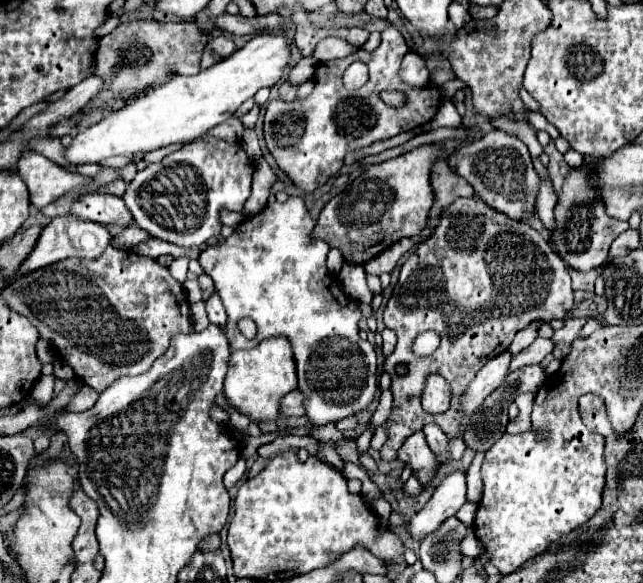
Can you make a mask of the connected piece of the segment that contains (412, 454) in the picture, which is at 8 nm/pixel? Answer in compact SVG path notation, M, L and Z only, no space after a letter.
M413 433L409 439L405 439L405 443L401 445L401 449L397 451L397 457L405 463L411 465L413 471L417 471L417 477L423 485L427 485L431 481L431 477L435 475L435 471L439 469L439 463L433 457L433 451L427 447L425 435Z

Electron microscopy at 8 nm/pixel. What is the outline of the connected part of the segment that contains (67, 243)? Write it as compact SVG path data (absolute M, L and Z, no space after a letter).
M63 215L63 217L55 217L41 233L33 253L29 255L29 259L21 265L19 273L17 275L23 275L23 273L29 273L33 269L41 269L45 265L51 265L55 261L61 261L61 259L67 259L67 257L85 257L85 259L95 259L95 257L101 257L101 253L105 251L105 247L111 245L111 233L107 231L105 225L101 223L95 223L95 221L83 221L83 219L77 219L73 215Z

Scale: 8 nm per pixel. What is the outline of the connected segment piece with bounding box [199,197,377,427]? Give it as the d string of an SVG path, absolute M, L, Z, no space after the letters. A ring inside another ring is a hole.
M289 197L285 203L275 201L257 215L247 217L223 243L207 247L201 253L199 261L203 271L215 281L215 291L225 305L229 317L225 331L231 349L251 349L273 335L283 335L291 341L299 387L301 393L305 393L305 415L313 425L321 427L347 419L371 405L377 391L377 353L369 341L363 341L359 337L359 321L363 317L359 305L345 297L337 281L329 281L335 279L325 271L329 245L321 239L311 241L313 227L315 221L311 219L301 197ZM243 317L251 317L255 321L255 339L247 339L237 329L237 321Z

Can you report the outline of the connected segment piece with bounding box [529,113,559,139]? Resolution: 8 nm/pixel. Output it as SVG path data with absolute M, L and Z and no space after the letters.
M531 113L531 125L537 129L537 131L547 131L551 135L551 139L557 139L559 137L559 129L555 129L555 125L551 125L549 121L545 121L545 117L541 113Z

